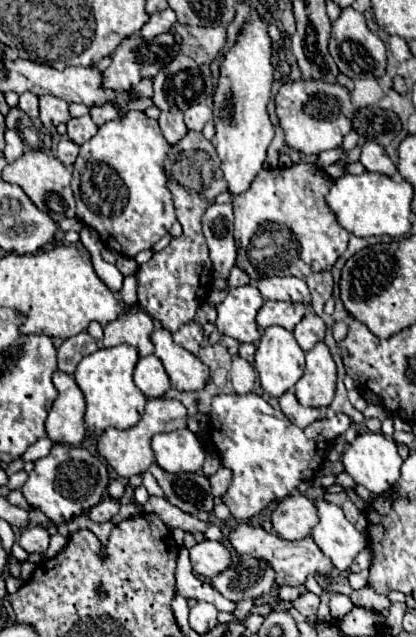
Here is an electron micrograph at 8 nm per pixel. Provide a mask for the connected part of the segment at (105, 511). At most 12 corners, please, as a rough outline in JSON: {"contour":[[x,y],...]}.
{"contour":[[105,498],[89,510],[95,522],[107,522],[119,512],[119,500]]}

